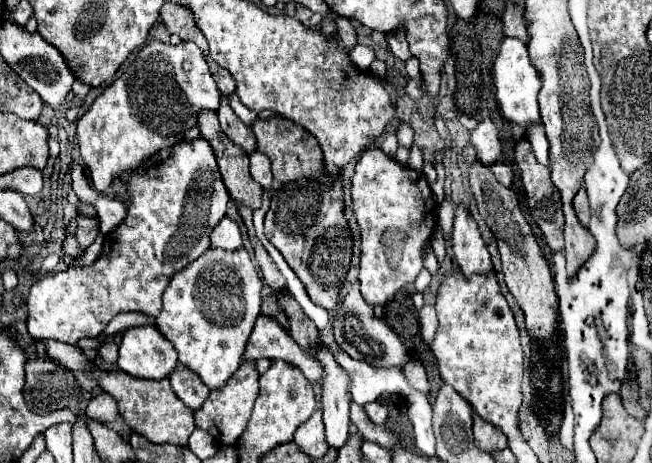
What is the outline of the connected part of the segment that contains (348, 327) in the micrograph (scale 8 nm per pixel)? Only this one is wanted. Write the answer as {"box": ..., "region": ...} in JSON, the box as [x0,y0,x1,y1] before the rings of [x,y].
{"box":[333,280,409,368],"region":[[[359,280],[351,284],[347,296],[339,302],[333,318],[333,330],[335,330],[335,342],[341,350],[345,350],[351,358],[363,360],[371,366],[381,368],[403,368],[409,362],[409,354],[399,340],[399,336],[379,318],[375,318],[373,308],[365,302],[359,290]]]}

